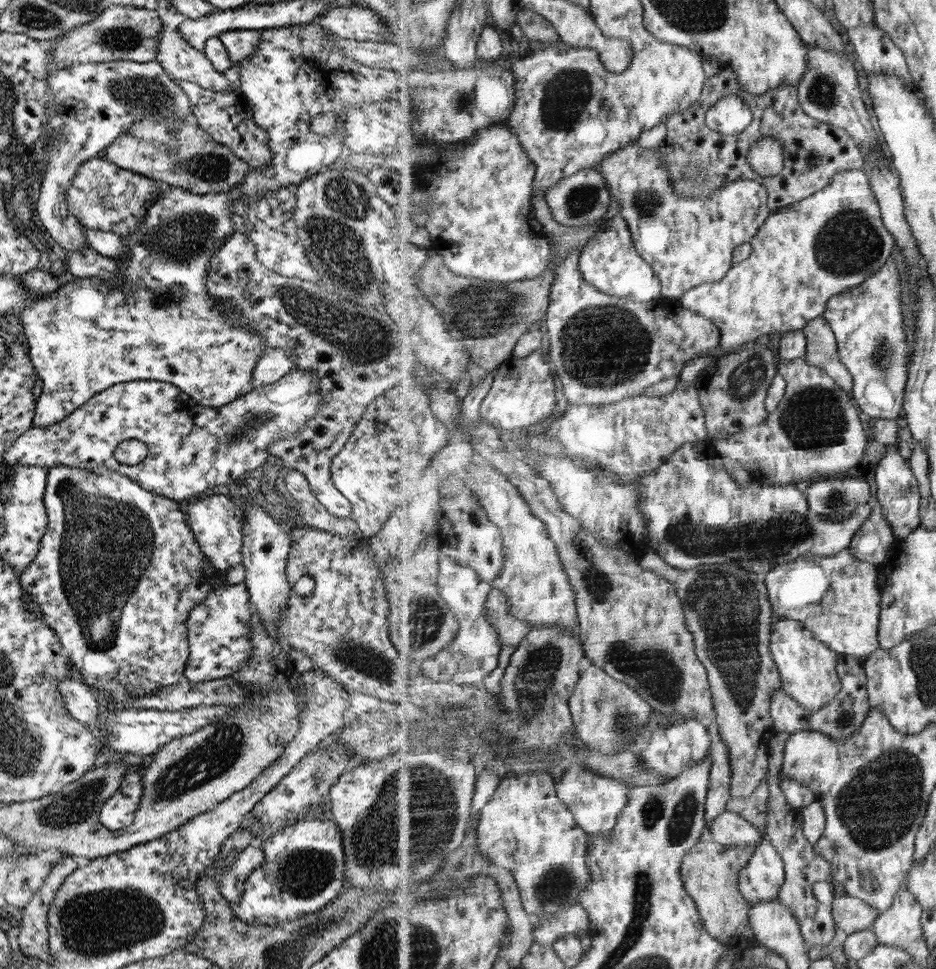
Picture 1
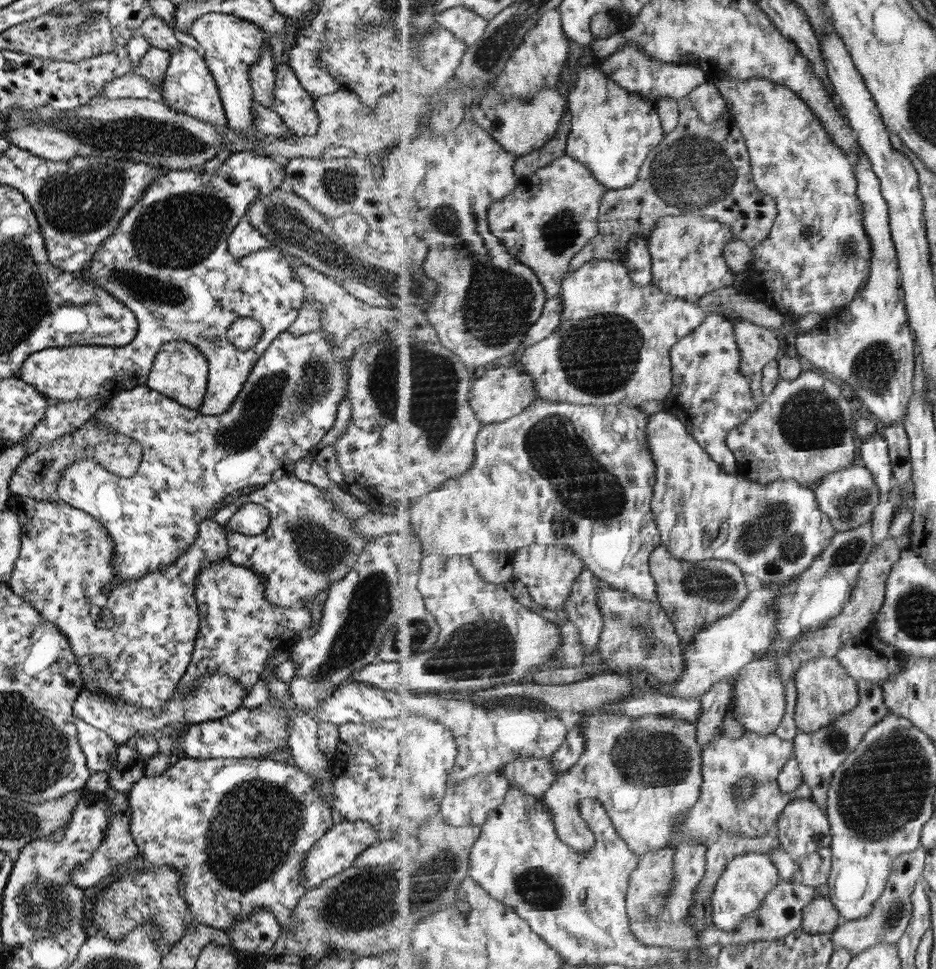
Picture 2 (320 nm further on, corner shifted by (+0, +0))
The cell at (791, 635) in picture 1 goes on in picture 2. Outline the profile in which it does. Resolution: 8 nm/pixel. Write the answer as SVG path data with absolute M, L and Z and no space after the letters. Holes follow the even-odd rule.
M838 655L815 657L803 662L796 672L798 688L798 705L796 723L805 733L817 733L819 729L829 726L840 716L851 712L860 703L858 680L853 678L845 666L841 666Z

